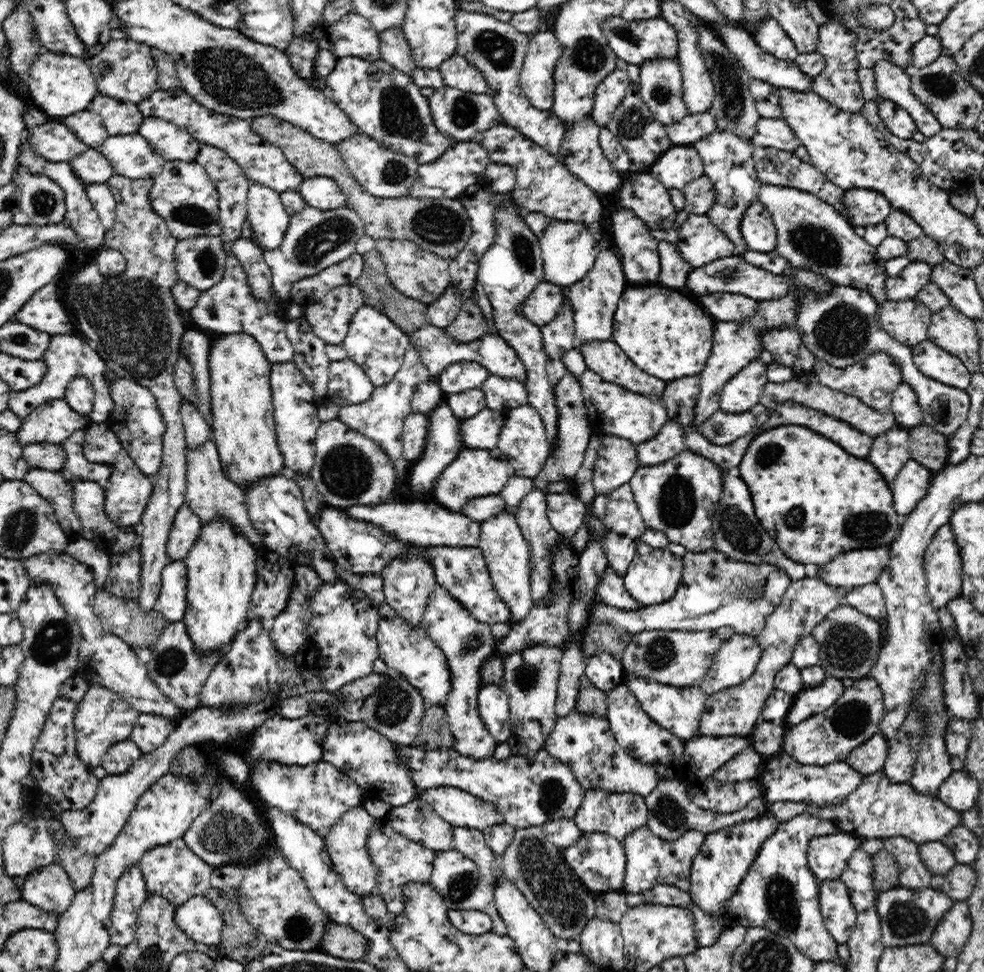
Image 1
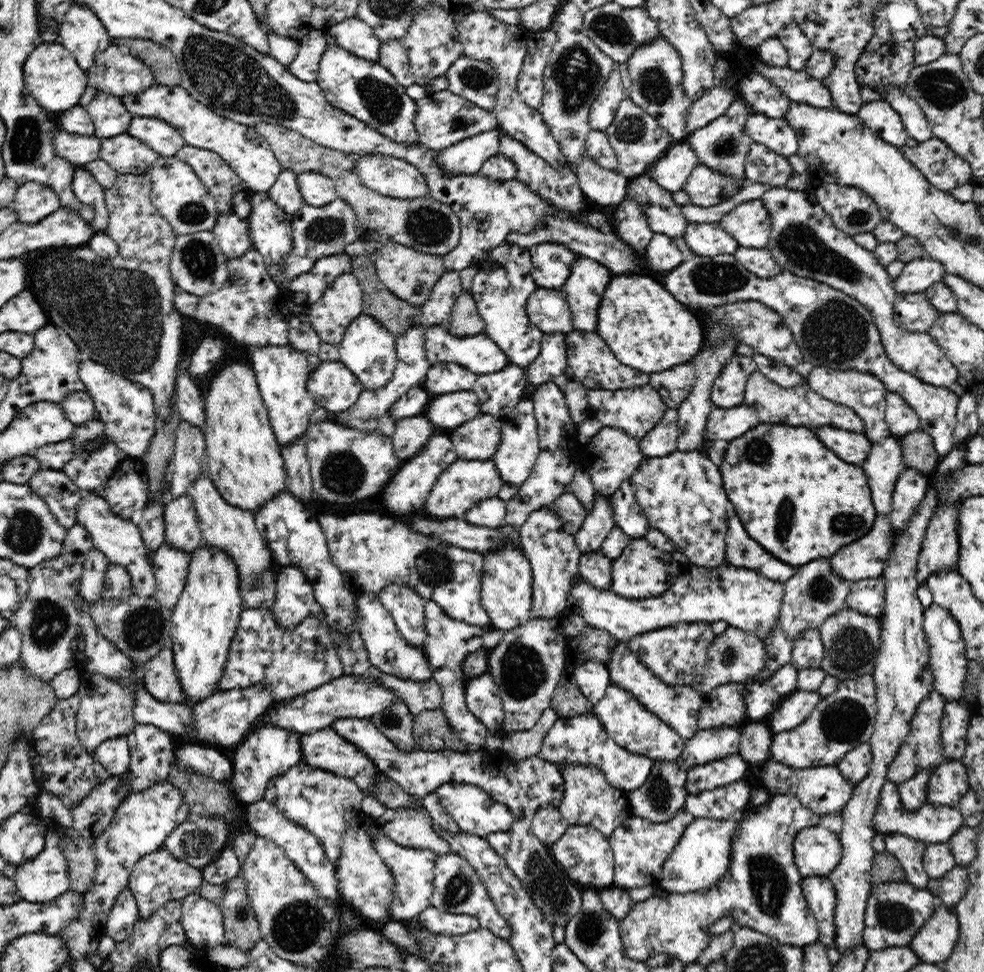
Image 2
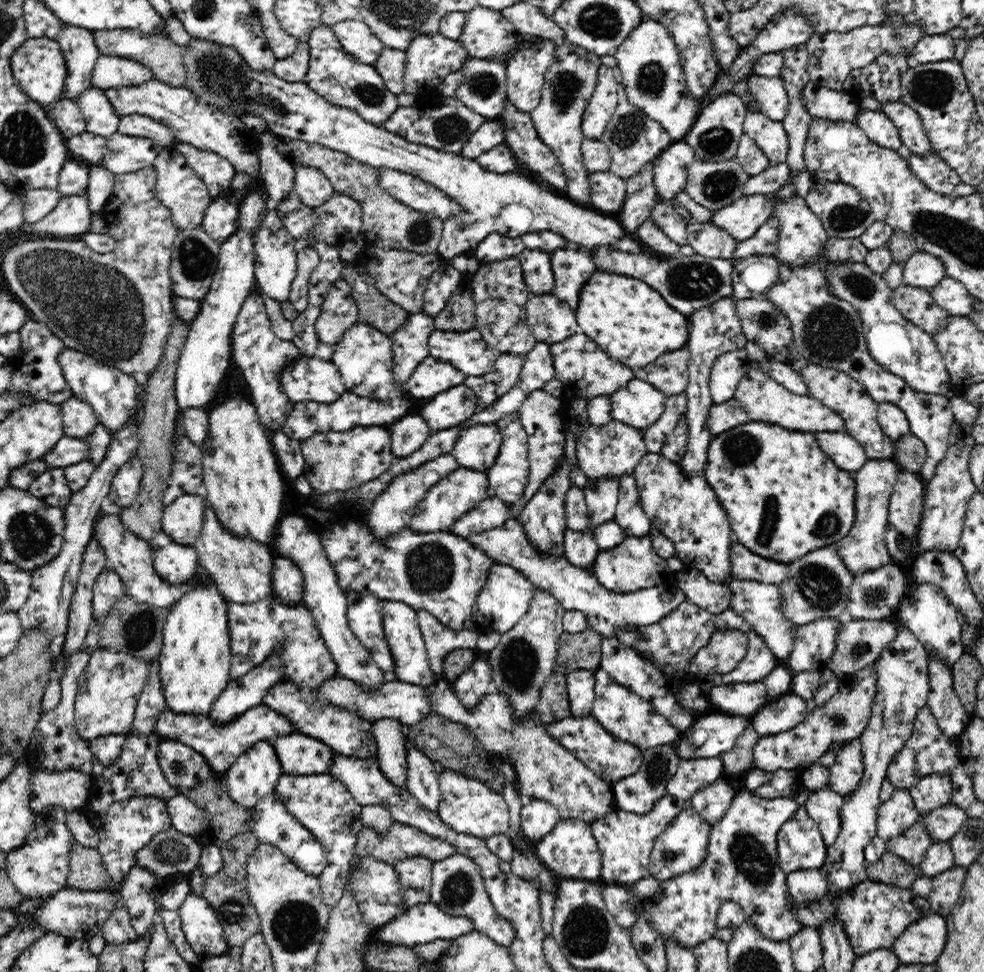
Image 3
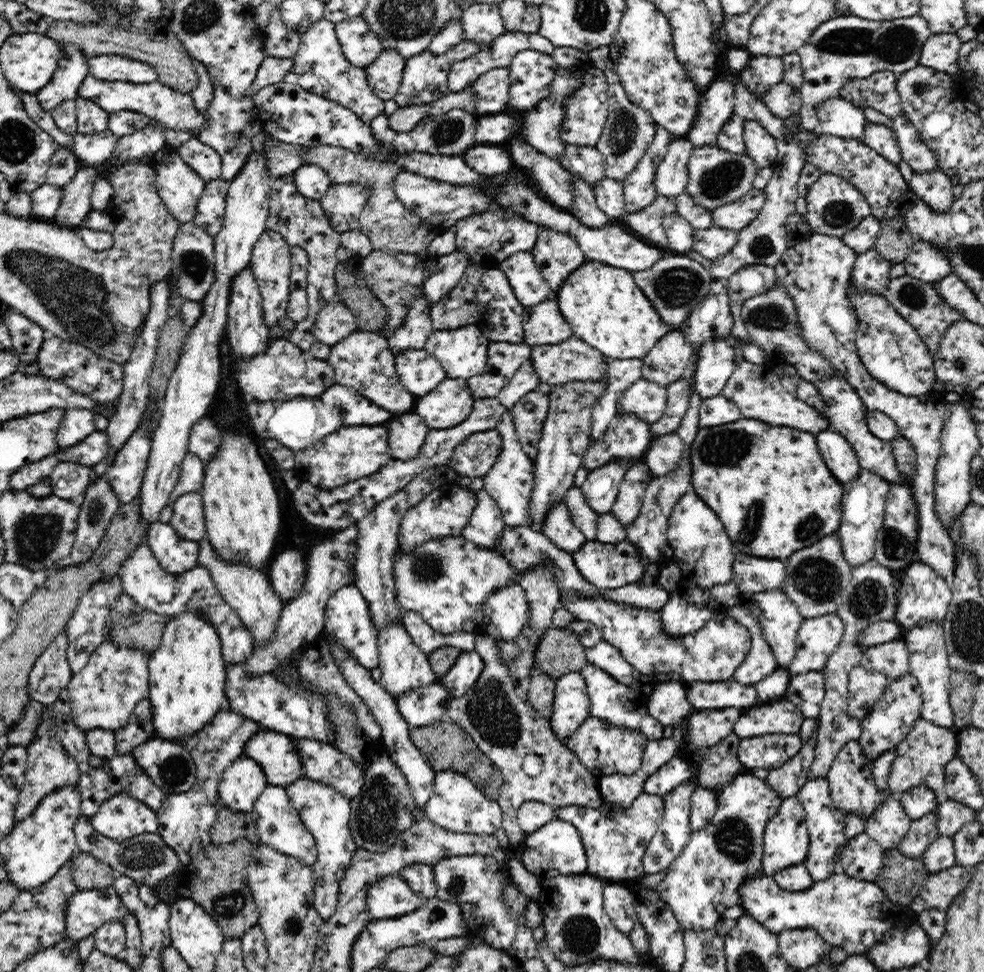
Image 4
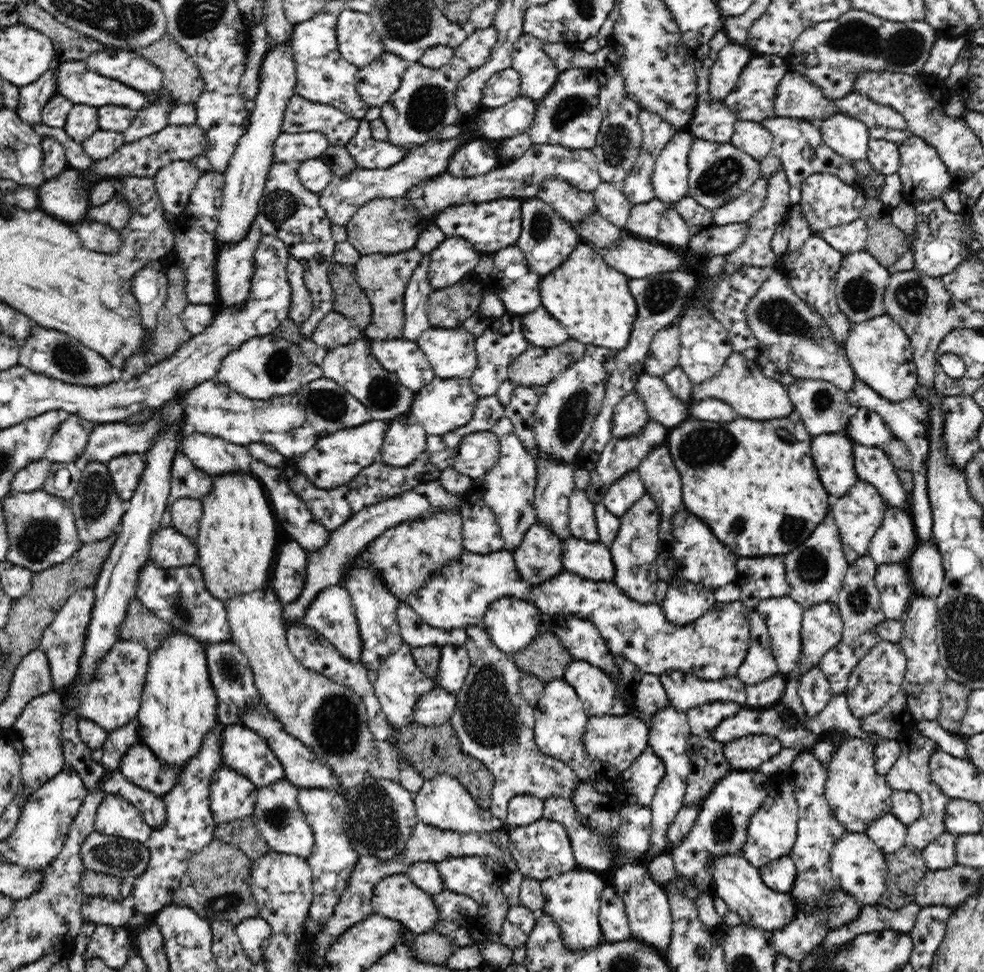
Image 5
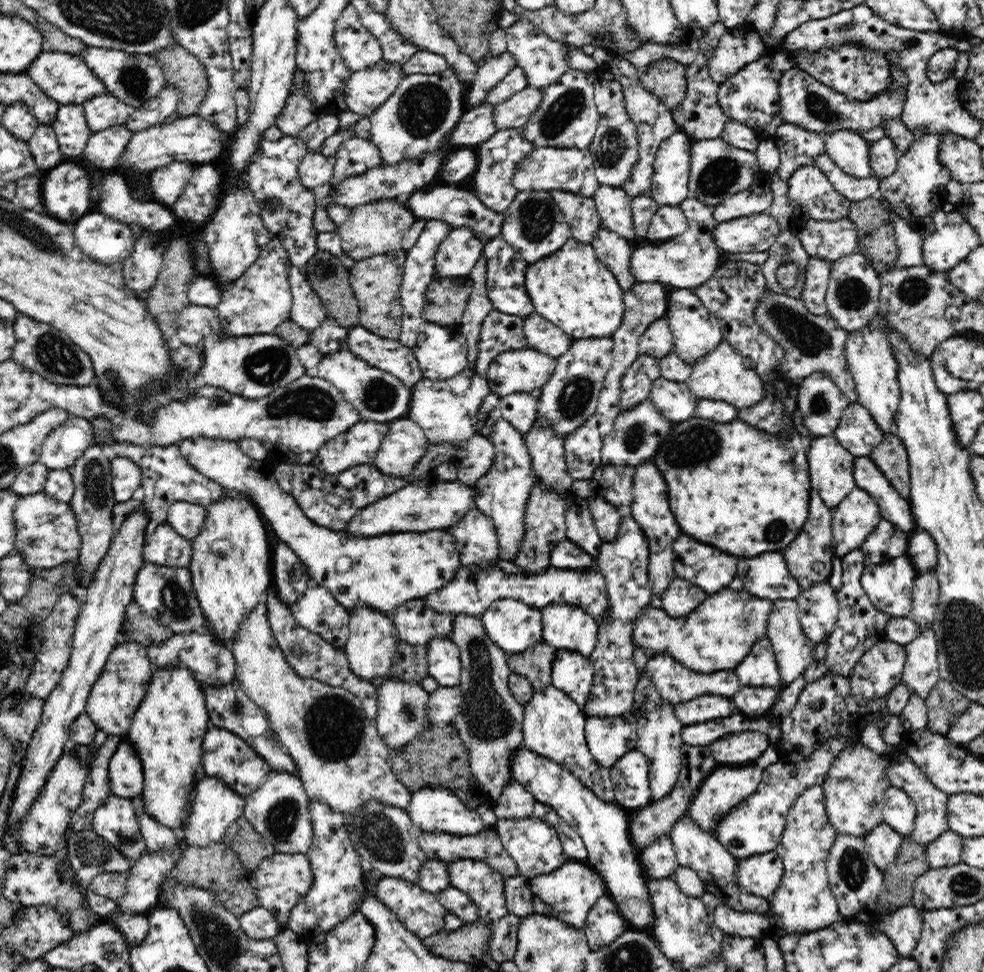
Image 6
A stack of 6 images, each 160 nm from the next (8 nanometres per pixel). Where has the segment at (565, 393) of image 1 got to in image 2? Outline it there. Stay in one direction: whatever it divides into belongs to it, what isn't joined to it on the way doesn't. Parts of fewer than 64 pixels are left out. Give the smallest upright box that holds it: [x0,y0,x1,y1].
[505,381,583,528]

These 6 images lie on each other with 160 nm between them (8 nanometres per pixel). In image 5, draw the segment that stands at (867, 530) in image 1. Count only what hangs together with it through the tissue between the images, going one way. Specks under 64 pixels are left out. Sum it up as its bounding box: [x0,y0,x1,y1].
[665,412,831,557]

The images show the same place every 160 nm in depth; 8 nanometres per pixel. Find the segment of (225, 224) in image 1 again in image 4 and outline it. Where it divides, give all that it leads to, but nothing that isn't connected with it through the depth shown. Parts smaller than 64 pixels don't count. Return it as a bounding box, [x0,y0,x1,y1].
[178,137,220,182]

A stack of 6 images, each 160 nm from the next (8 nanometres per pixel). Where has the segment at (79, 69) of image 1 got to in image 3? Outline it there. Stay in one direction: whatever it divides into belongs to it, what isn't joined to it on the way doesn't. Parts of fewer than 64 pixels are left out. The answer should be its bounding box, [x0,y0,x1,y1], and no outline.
[10,38,67,106]

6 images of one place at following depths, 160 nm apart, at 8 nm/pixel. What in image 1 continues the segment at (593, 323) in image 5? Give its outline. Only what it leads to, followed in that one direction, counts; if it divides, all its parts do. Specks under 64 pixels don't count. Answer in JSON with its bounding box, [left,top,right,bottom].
[612,284,715,380]

